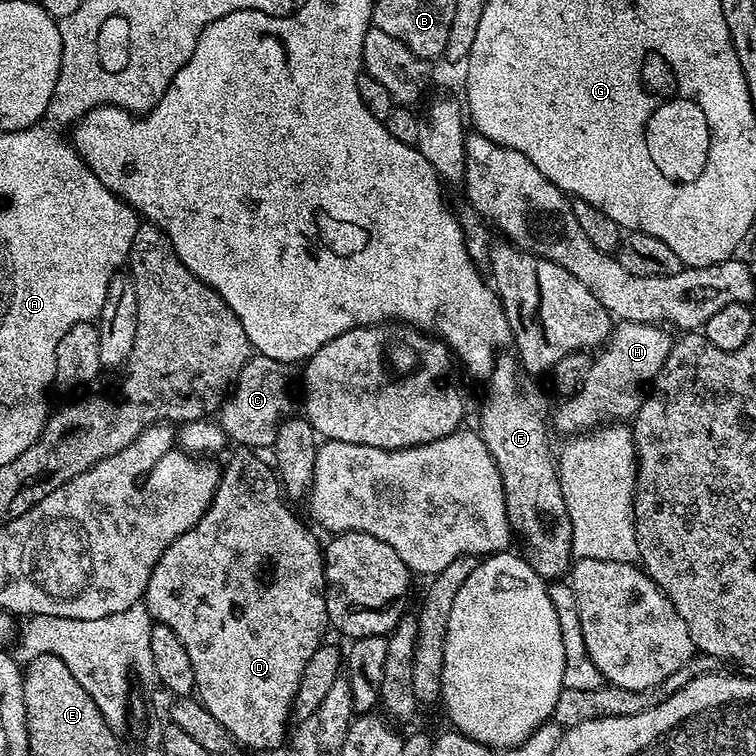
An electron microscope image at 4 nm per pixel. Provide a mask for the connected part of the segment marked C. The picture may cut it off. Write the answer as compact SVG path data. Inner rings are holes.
M253 354L246 366L242 366L230 395L218 409L218 425L229 441L245 444L248 450L271 449L275 445L276 431L288 408L288 383L292 380L292 372L288 368L291 367L285 361L259 354Z

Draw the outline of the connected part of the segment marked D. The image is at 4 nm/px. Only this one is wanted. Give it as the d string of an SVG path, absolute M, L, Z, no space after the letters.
M244 455L248 456L232 456L228 460L228 465L226 463L223 465L220 485L216 488L212 504L206 510L204 517L190 530L178 536L154 566L146 593L146 607L155 623L170 626L170 630L178 634L182 646L186 646L186 654L190 654L190 666L194 666L195 695L199 703L204 704L206 710L214 714L214 718L218 718L218 722L227 730L233 741L245 744L256 752L264 752L267 748L283 749L285 747L286 737L290 732L288 715L291 717L294 712L296 691L300 685L302 670L306 670L306 662L310 662L310 654L314 654L314 650L318 650L318 646L325 639L324 628L329 627L328 598L324 579L322 544L316 541L315 534L284 505L282 485L273 465L269 461L267 464L266 461L259 460L256 457L259 455Z

